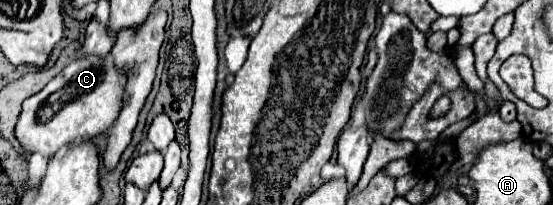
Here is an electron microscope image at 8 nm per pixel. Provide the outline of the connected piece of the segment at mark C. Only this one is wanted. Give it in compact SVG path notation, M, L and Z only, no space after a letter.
M92 18L86 28L86 40L82 44L84 58L76 58L74 62L70 62L68 68L64 68L64 72L52 78L42 92L24 100L24 108L16 124L16 138L20 140L20 144L24 144L28 152L58 156L66 150L70 142L84 136L98 136L114 124L122 108L124 84L128 74L128 70L118 68L110 56L114 40L116 36L108 28L108 24L100 24Z

